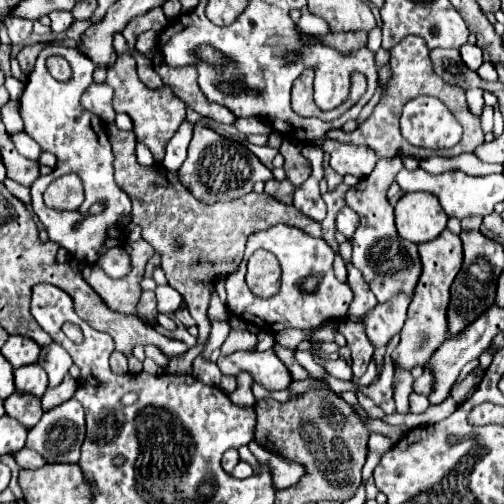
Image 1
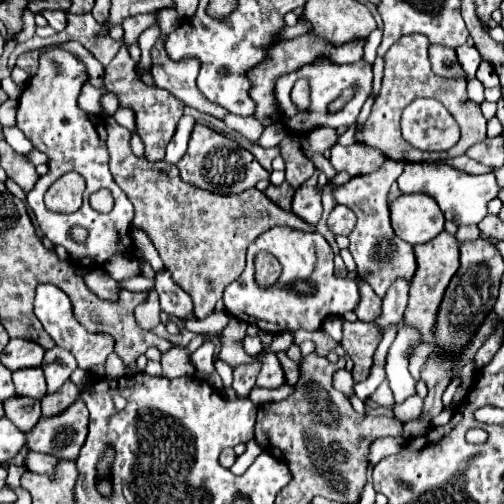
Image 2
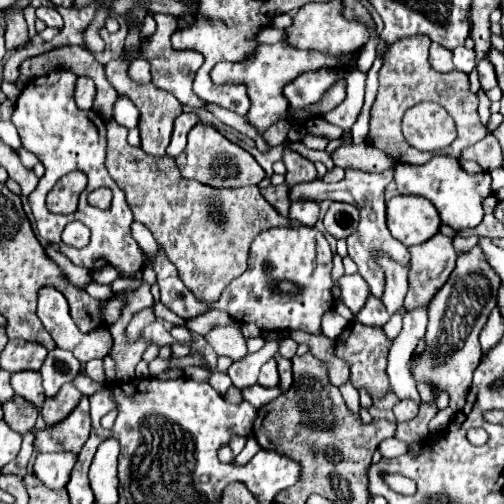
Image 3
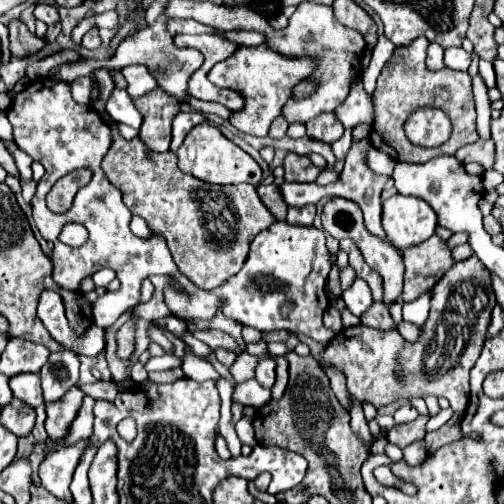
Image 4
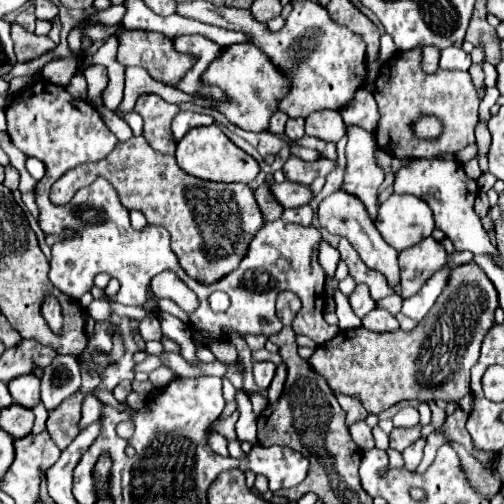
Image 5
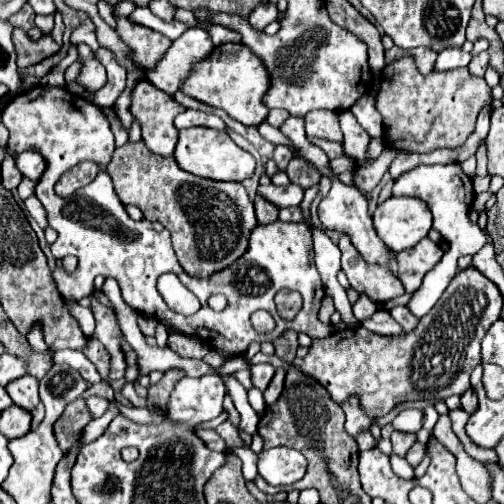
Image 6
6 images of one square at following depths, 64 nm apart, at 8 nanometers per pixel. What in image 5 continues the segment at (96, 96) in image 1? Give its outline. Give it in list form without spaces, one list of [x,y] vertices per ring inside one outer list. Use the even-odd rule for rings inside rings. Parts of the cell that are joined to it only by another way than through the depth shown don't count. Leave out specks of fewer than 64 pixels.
[[[82,74],[74,76],[66,90],[70,92],[71,96],[76,96],[80,100],[87,98],[87,82]]]

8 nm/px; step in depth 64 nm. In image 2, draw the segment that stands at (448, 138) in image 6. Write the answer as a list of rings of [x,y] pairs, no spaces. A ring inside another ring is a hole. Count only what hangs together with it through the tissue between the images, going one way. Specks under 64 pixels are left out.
[[[408,34],[402,36],[384,56],[384,76],[382,76],[382,88],[380,94],[372,106],[372,114],[366,120],[362,132],[356,134],[356,142],[364,142],[372,148],[378,148],[384,156],[398,160],[398,162],[434,162],[438,158],[454,158],[464,154],[472,144],[482,142],[486,138],[486,118],[482,116],[480,104],[472,102],[466,94],[466,80],[464,78],[442,78],[436,76],[430,70],[428,62],[428,49],[430,42],[422,34]],[[416,98],[434,98],[444,104],[444,108],[458,120],[460,126],[460,140],[454,148],[444,150],[440,154],[422,152],[414,146],[410,146],[402,134],[400,134],[400,116],[402,110],[414,102]]]

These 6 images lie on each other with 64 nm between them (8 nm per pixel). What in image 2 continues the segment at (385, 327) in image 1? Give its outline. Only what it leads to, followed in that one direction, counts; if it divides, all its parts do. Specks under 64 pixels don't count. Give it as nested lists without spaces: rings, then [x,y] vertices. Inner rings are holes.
[[[396,278],[382,298],[382,316],[376,320],[378,328],[384,330],[388,324],[400,324],[404,316],[404,308],[408,302],[408,282],[404,278]]]

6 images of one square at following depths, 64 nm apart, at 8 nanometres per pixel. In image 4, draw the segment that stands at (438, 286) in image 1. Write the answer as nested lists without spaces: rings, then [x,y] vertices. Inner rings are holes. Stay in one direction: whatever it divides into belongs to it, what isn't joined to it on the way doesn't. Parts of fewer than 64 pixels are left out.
[[[436,234],[418,246],[406,248],[402,252],[402,260],[406,266],[402,290],[404,302],[416,300],[422,292],[432,288],[440,280],[440,276],[454,264],[450,248]]]

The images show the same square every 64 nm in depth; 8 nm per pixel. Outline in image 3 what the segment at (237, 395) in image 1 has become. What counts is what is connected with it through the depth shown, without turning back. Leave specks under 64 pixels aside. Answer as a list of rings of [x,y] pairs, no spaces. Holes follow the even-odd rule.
[[[268,340],[262,350],[254,352],[254,354],[246,354],[244,358],[236,360],[236,362],[228,368],[228,376],[232,378],[232,384],[234,384],[236,388],[246,388],[246,386],[256,384],[260,366],[262,366],[268,358],[272,358],[276,352],[278,352],[278,342]]]

